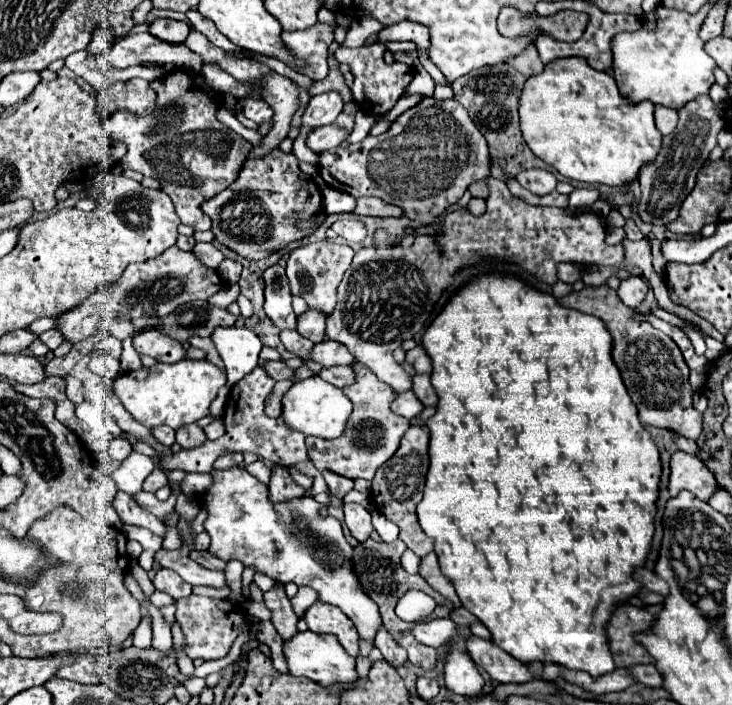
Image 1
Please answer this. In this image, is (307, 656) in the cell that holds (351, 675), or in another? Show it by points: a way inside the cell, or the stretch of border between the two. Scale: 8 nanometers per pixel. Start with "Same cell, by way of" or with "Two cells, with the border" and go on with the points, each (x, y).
Same cell, by way of (330, 656)

